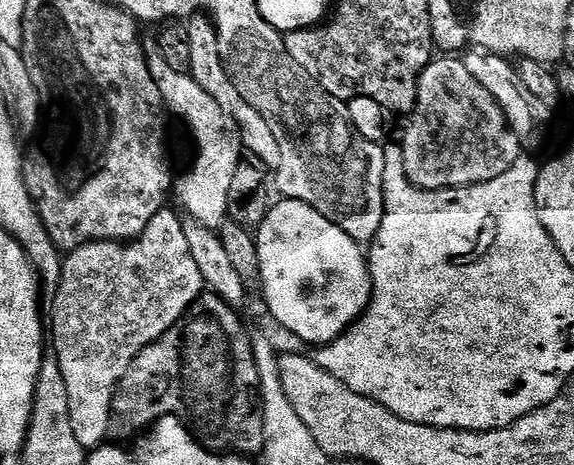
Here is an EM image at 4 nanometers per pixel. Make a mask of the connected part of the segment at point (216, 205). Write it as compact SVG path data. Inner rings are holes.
M156 51L148 54L151 79L155 79L155 87L159 87L159 95L163 95L165 108L173 113L185 124L187 132L193 136L197 150L189 157L182 173L175 177L175 201L185 208L184 216L190 217L190 222L196 223L200 228L217 231L229 216L229 192L231 179L239 172L237 165L237 145L229 134L231 122L225 112L199 87L189 73L180 73L168 66L163 55Z

